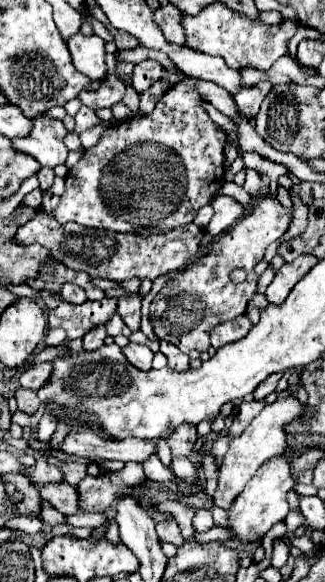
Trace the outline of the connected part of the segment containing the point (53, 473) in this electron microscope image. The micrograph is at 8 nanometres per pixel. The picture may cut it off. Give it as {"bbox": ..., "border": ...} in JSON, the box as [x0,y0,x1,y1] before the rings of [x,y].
{"bbox":[19,460,65,486],"border":[[[37,460],[35,466],[23,466],[19,472],[23,476],[27,476],[33,486],[47,486],[51,482],[65,482],[61,468],[55,464],[49,464],[47,460]]]}

